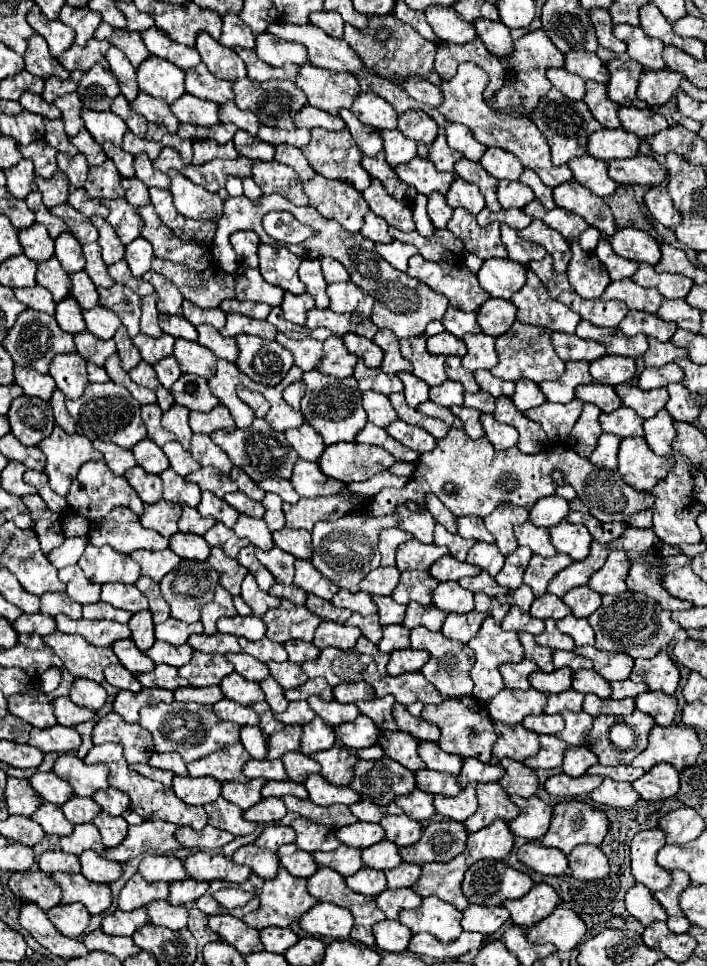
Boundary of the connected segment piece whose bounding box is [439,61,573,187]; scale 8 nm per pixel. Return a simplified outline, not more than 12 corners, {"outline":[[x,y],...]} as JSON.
{"outline":[[471,61],[443,81],[439,113],[501,147],[547,187],[573,173],[553,165],[529,117],[485,105],[487,73]]}

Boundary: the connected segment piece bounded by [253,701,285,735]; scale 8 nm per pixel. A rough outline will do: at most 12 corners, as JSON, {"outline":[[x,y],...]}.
{"outline":[[267,701],[255,703],[253,709],[261,719],[265,735],[273,735],[285,727],[273,717]]}

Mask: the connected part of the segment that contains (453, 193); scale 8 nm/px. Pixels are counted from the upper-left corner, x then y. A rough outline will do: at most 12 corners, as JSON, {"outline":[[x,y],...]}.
{"outline":[[455,177],[447,203],[479,213],[485,199],[477,185]]}

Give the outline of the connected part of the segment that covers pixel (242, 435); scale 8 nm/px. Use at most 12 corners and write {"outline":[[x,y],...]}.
{"outline":[[265,419],[215,431],[235,467],[255,483],[289,479],[299,459]]}

